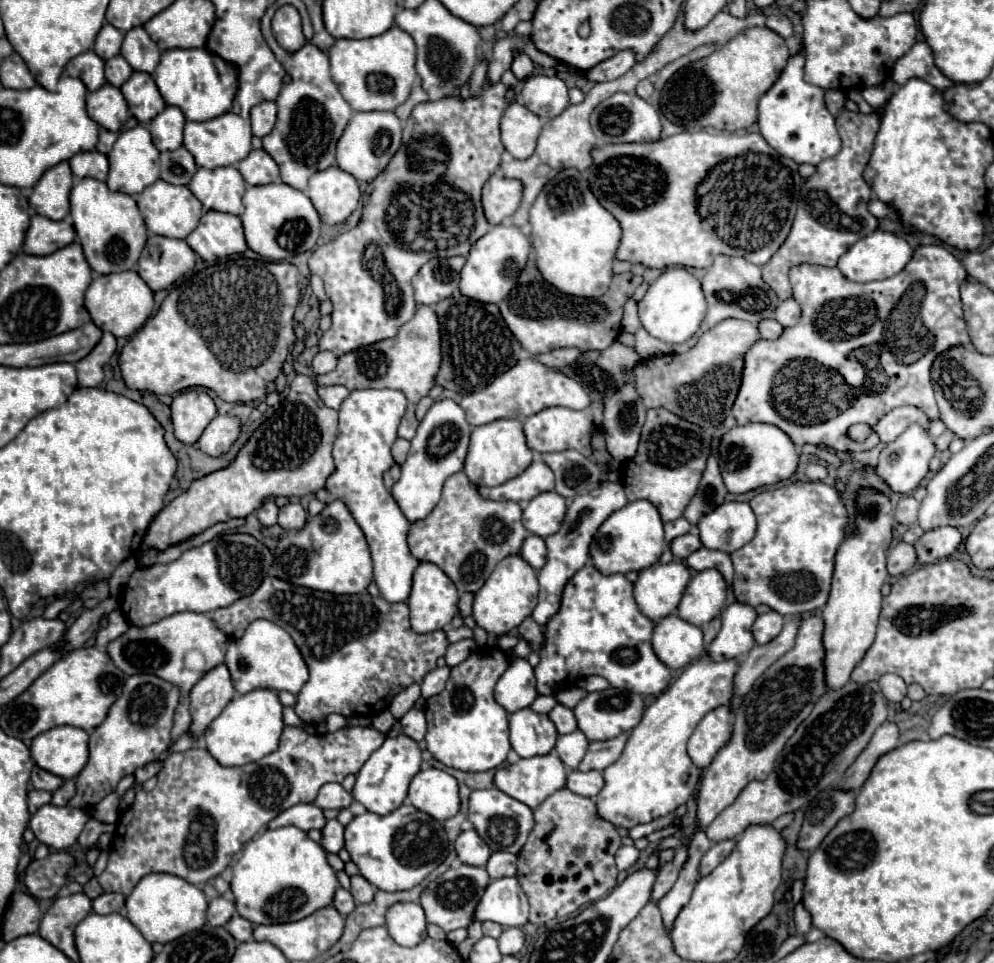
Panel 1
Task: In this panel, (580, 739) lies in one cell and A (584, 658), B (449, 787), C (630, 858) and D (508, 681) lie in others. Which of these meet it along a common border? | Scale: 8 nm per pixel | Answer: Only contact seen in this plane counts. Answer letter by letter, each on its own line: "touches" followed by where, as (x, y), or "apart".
A: apart
B: apart
C: apart
D: apart

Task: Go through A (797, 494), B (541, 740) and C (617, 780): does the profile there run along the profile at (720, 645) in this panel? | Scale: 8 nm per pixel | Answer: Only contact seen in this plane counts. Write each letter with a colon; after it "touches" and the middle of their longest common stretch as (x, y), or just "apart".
A: touches (746, 603)
B: apart
C: touches (720, 660)

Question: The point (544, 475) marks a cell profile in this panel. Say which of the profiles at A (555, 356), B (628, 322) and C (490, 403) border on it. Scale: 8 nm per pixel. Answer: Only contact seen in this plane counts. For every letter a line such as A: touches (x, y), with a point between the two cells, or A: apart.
A: apart
B: apart
C: apart

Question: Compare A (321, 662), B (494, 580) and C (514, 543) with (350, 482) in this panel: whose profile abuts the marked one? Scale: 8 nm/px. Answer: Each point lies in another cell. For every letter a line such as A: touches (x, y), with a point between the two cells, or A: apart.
A: touches (391, 602)
B: apart
C: touches (409, 547)

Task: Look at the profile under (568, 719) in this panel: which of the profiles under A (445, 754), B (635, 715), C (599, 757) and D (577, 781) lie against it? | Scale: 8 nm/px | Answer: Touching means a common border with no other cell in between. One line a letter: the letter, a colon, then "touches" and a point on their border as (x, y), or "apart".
A: apart
B: touches (575, 718)
C: apart
D: apart

